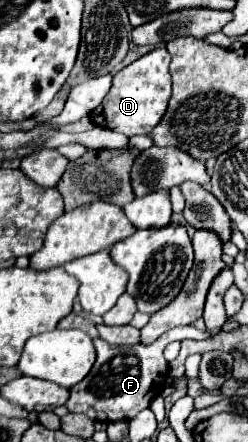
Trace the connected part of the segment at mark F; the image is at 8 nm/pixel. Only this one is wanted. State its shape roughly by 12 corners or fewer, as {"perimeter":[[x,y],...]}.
{"perimeter":[[179,325],[151,345],[95,339],[97,361],[65,407],[129,421],[167,383],[163,349],[207,339]]}

